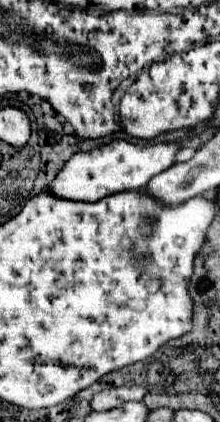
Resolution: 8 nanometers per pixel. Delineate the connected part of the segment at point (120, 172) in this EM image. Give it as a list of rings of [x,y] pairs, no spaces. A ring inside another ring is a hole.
[[[113,140],[97,146],[89,152],[73,154],[61,168],[57,178],[49,184],[49,190],[67,200],[97,202],[109,194],[125,190],[141,190],[149,180],[175,164],[175,156],[181,150],[179,142],[157,142],[157,144],[133,144],[129,140]]]

